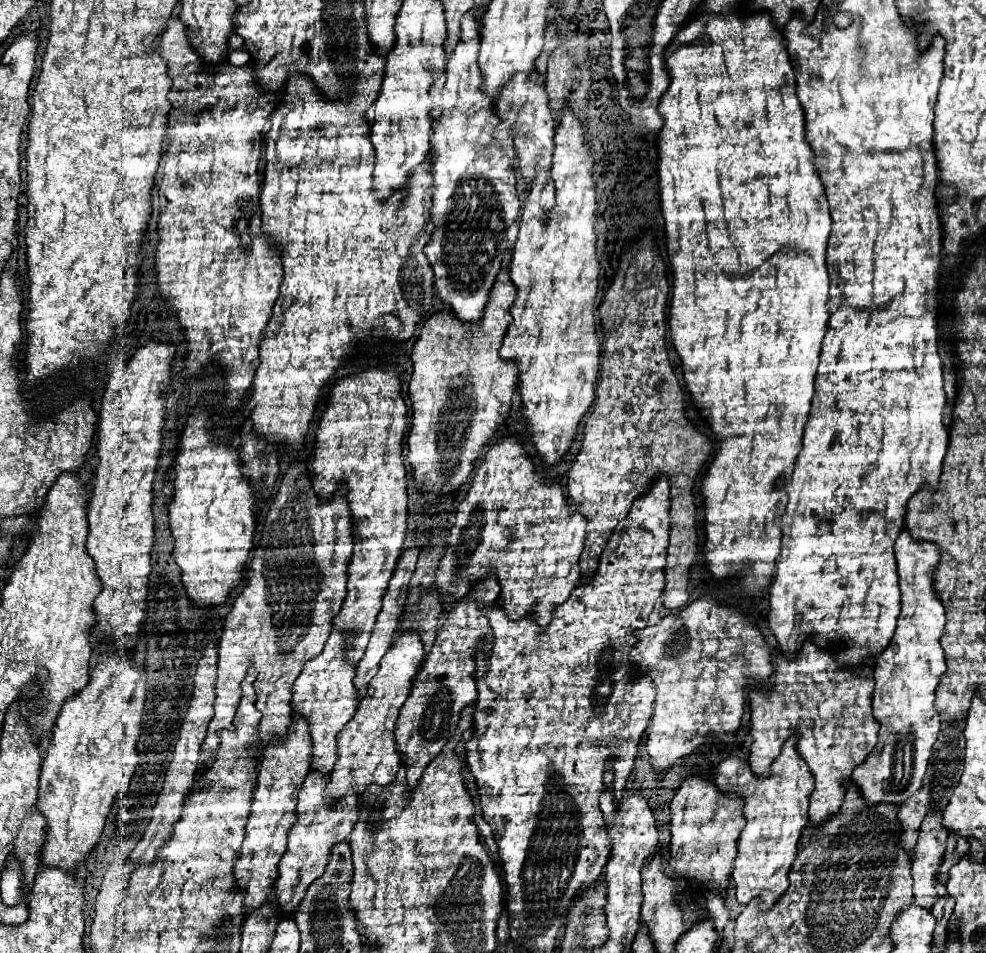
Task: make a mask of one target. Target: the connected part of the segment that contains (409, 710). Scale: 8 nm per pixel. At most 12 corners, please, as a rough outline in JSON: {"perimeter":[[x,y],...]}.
{"perimeter":[[494,576],[442,614],[432,652],[396,722],[406,782],[476,704]]}

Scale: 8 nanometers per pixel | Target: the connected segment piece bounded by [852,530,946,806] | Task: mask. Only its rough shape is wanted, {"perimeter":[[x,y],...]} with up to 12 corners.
{"perimeter":[[900,532],[902,612],[876,658],[866,806],[906,802],[940,718],[938,548]]}

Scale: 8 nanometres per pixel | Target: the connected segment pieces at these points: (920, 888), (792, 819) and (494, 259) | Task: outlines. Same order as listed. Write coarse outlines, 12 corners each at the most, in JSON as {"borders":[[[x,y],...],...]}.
{"borders":[[[942,816],[922,822],[912,862],[914,902],[936,904],[936,874],[946,852]],[[788,738],[770,778],[718,764],[744,800],[736,902],[768,912],[788,890],[814,778]],[[472,12],[432,132],[436,294],[478,324],[516,222]]]}

